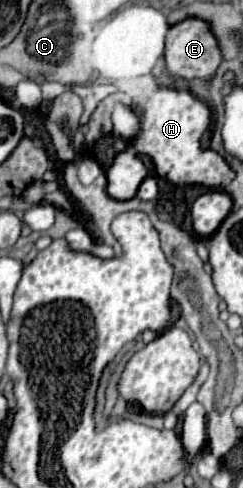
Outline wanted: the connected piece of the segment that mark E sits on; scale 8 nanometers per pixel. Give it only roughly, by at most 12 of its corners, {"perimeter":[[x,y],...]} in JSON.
{"perimeter":[[186,18],[168,30],[172,76],[206,78],[222,62],[210,24]]}

